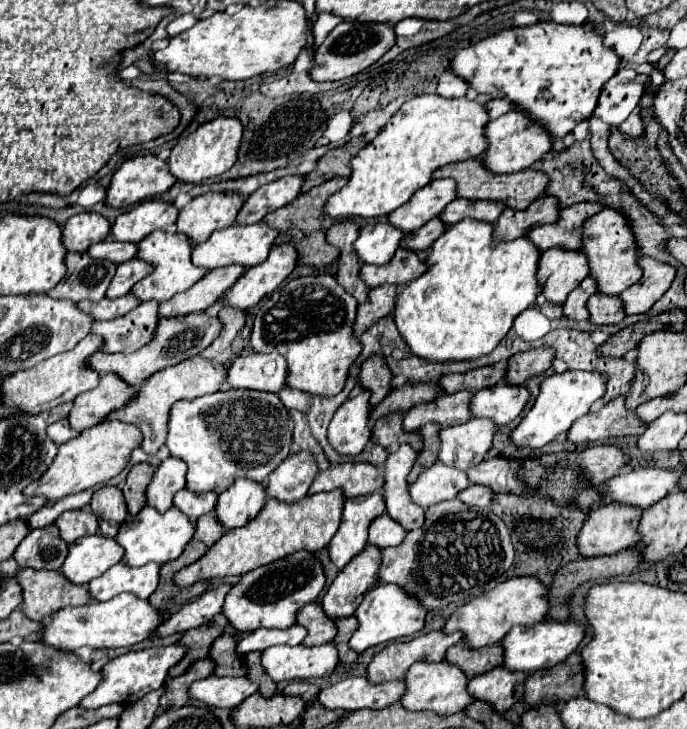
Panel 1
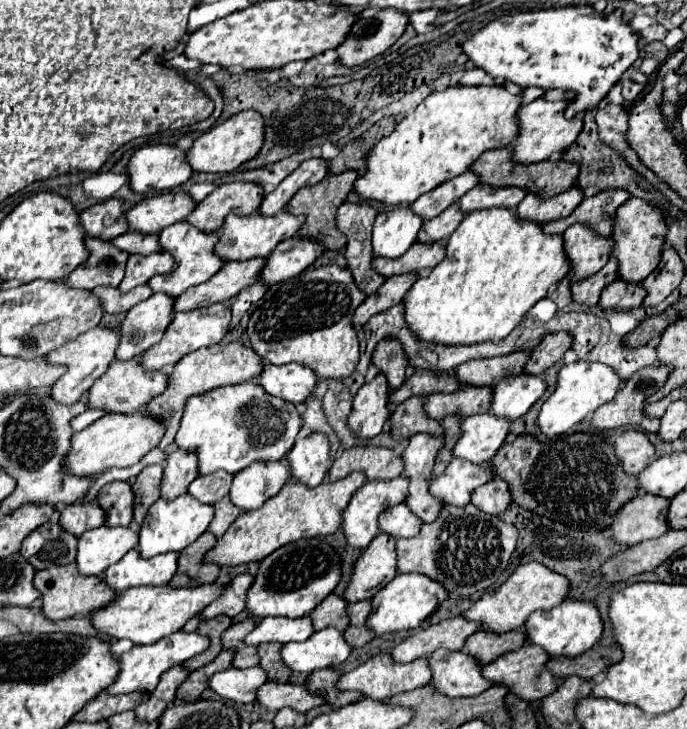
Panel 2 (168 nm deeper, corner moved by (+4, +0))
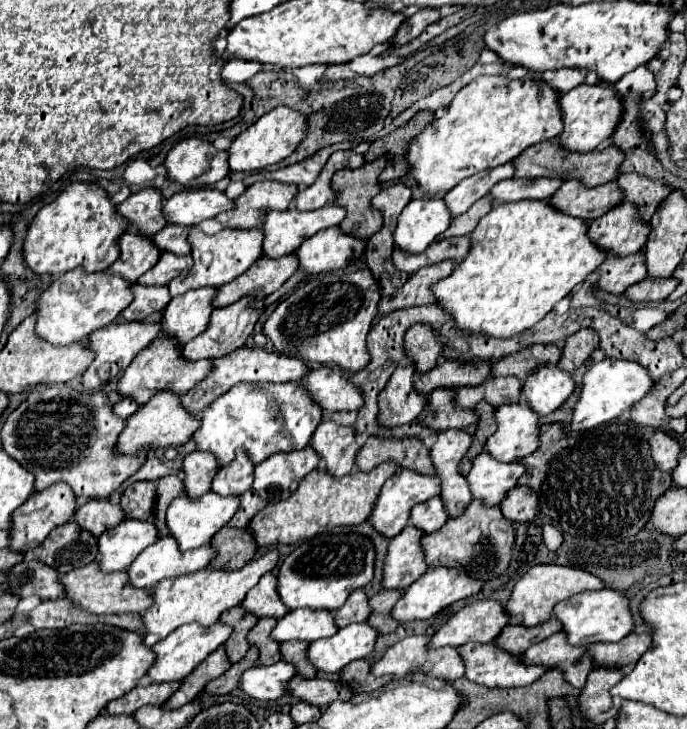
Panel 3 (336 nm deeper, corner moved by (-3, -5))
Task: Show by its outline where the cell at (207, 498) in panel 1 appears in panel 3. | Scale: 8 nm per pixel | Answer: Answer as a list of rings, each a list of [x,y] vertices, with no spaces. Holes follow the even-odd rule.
[[[237,450],[237,456],[227,466],[221,466],[219,474],[213,480],[213,488],[217,494],[241,496],[253,486],[253,470],[255,464],[247,456],[247,452]]]

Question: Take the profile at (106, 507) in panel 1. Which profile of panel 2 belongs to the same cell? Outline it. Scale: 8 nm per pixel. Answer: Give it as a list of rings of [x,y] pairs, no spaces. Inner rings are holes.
[[[112,481],[98,493],[98,505],[106,513],[108,527],[128,527],[132,521],[132,489],[126,481]]]

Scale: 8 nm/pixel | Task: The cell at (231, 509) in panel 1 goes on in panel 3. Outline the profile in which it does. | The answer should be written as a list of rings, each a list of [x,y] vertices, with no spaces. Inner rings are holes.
[[[305,446],[303,450],[287,452],[287,454],[271,454],[271,458],[267,458],[267,462],[261,462],[261,464],[255,466],[255,482],[253,482],[253,488],[267,502],[287,500],[291,496],[289,486],[293,482],[293,474],[299,474],[299,482],[301,482],[317,466],[319,466],[319,454],[311,446]]]

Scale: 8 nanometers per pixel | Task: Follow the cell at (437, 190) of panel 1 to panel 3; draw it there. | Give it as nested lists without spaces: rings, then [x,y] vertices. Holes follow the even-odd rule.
[[[513,164],[497,166],[495,170],[483,170],[481,174],[475,174],[473,178],[463,180],[463,182],[459,182],[459,186],[449,190],[445,196],[445,202],[447,202],[449,210],[453,212],[453,216],[459,216],[459,214],[467,212],[485,194],[489,194],[489,190],[497,182],[501,182],[505,178],[513,178],[513,174],[515,174]]]

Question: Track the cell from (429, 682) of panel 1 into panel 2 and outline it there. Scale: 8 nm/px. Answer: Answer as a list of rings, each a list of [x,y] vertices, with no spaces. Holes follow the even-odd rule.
[[[436,649],[428,657],[428,665],[432,671],[430,685],[434,687],[434,691],[450,699],[474,697],[492,687],[492,683],[484,681],[484,677],[480,675],[480,665],[476,663],[476,659],[462,651]]]

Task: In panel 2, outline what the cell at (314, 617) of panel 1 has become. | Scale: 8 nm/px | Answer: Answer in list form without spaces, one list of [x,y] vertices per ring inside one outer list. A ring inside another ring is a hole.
[[[328,595],[312,613],[310,613],[314,631],[322,631],[326,627],[334,627],[338,631],[344,631],[348,627],[348,615],[346,615],[346,603],[340,595]]]

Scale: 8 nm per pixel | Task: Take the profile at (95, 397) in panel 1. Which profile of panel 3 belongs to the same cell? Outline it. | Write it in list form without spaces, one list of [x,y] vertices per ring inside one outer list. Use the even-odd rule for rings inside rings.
[[[163,336],[155,340],[147,350],[135,356],[135,360],[129,364],[129,368],[123,372],[119,380],[119,392],[123,396],[135,398],[139,404],[145,404],[147,400],[151,400],[153,394],[157,394],[159,390],[173,390],[177,394],[185,394],[187,390],[191,390],[191,386],[201,382],[211,372],[211,368],[213,368],[213,360],[189,362],[183,358],[179,342],[175,338]]]

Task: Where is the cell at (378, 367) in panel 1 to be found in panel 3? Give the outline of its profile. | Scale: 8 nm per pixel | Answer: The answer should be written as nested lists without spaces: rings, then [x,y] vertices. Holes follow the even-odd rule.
[[[413,324],[405,334],[407,356],[417,364],[419,372],[431,370],[443,356],[443,342],[429,324]]]

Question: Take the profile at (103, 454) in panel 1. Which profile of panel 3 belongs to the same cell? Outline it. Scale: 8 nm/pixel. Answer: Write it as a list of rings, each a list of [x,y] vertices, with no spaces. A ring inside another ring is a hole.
[[[163,390],[163,392],[157,392],[147,404],[143,404],[131,418],[127,418],[127,426],[119,436],[117,448],[125,454],[137,454],[139,450],[151,450],[151,448],[161,448],[161,446],[177,448],[185,444],[199,430],[199,424],[201,424],[201,418],[189,414],[183,408],[179,394],[171,390]]]

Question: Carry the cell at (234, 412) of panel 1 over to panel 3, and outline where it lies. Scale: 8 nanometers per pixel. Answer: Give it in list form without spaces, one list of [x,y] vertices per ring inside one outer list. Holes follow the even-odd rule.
[[[301,382],[259,386],[239,384],[203,410],[201,428],[195,432],[193,440],[197,442],[197,450],[213,452],[221,466],[235,458],[237,448],[245,448],[251,460],[259,464],[275,452],[291,452],[307,446],[321,422],[321,412],[323,410]]]

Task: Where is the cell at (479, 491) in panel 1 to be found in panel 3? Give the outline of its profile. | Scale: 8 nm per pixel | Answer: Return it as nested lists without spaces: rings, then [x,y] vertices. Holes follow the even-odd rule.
[[[515,486],[501,502],[501,510],[511,522],[529,522],[539,512],[539,496],[529,486]]]

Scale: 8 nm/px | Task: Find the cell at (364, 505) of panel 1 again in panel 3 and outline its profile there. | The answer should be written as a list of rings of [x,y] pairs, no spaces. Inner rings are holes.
[[[399,470],[397,474],[393,474],[393,478],[389,478],[385,484],[383,484],[383,490],[381,490],[381,496],[369,516],[369,522],[375,526],[377,532],[381,532],[383,536],[387,538],[393,538],[397,536],[409,522],[409,516],[411,516],[411,508],[419,502],[427,502],[429,498],[433,496],[439,496],[441,492],[441,484],[439,484],[439,478],[437,476],[427,476],[427,474],[419,474],[419,472],[413,472],[413,470]]]

